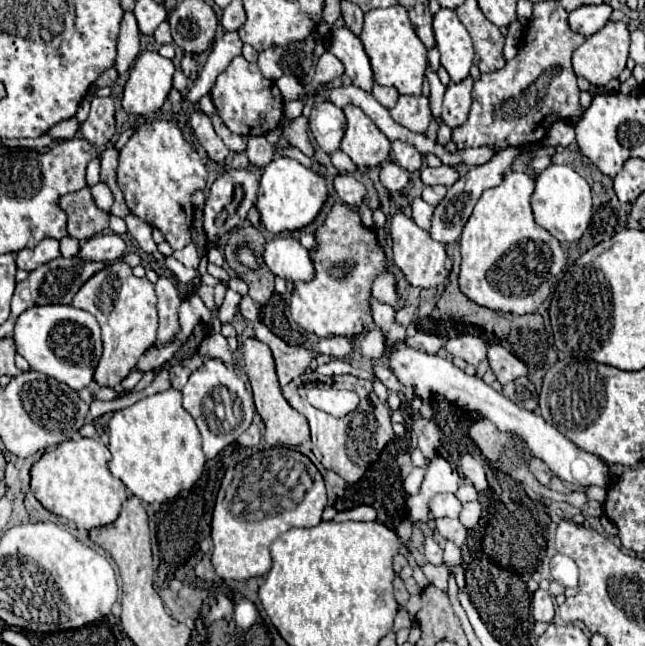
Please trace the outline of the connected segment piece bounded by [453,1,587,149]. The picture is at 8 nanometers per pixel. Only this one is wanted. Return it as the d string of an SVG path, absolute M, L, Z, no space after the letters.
M541 1L533 5L533 19L525 29L525 43L519 49L519 53L505 63L501 71L493 73L481 73L481 79L473 85L473 105L469 111L469 119L465 125L453 129L453 141L459 149L465 147L493 147L503 149L509 145L529 145L539 143L543 137L547 137L551 125L559 119L573 119L577 121L581 117L579 107L579 87L577 87L577 75L571 67L571 53L585 41L587 37L581 33L571 31L567 23L567 11L557 1Z

